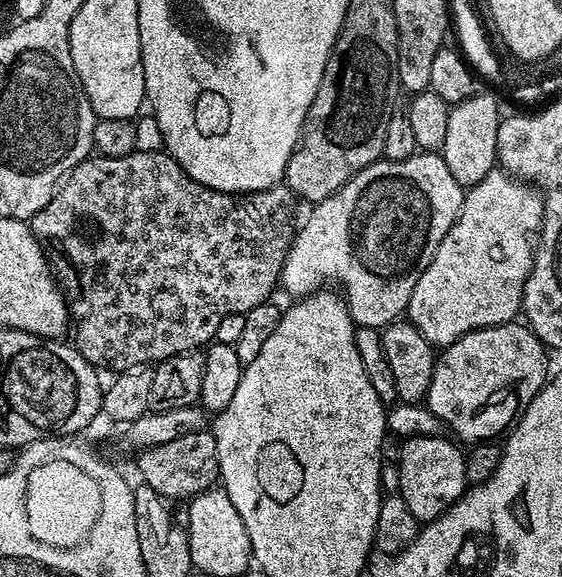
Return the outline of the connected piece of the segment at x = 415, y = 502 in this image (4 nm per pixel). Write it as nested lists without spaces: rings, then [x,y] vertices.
[[[431,433],[427,437],[406,439],[400,444],[401,468],[397,471],[397,483],[401,486],[399,494],[422,524],[438,519],[467,490],[465,455],[456,447],[458,444],[453,443],[436,439],[436,434]]]

